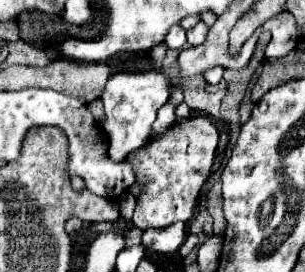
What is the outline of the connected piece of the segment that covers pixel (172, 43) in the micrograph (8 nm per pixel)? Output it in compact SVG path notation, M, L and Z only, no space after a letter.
M175 25L173 29L169 29L169 35L165 35L165 41L163 41L169 49L181 49L181 47L185 47L185 31L183 31L183 27L179 27L179 25Z

